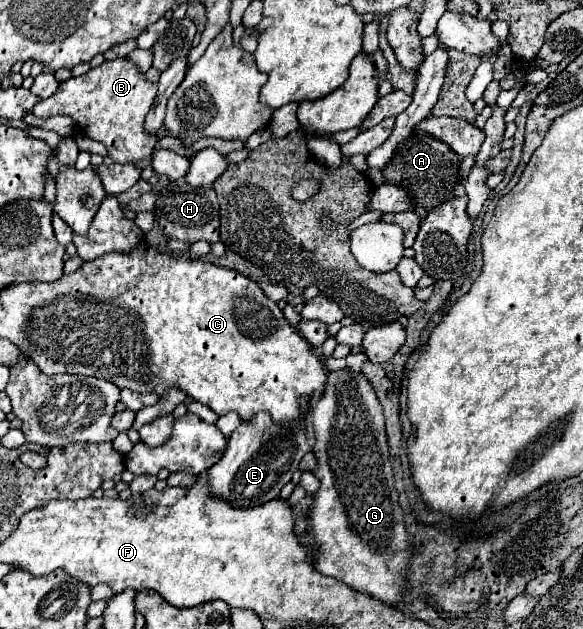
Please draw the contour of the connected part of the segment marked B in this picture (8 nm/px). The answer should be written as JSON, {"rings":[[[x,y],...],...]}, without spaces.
{"rings":[[[118,58],[90,68],[82,76],[72,76],[70,80],[60,82],[58,90],[50,98],[40,100],[32,114],[38,118],[56,114],[74,118],[86,136],[102,142],[108,148],[114,162],[130,164],[150,156],[156,144],[156,136],[144,132],[144,118],[154,102],[156,90],[158,86],[146,82],[144,74],[138,72],[128,58]]]}

